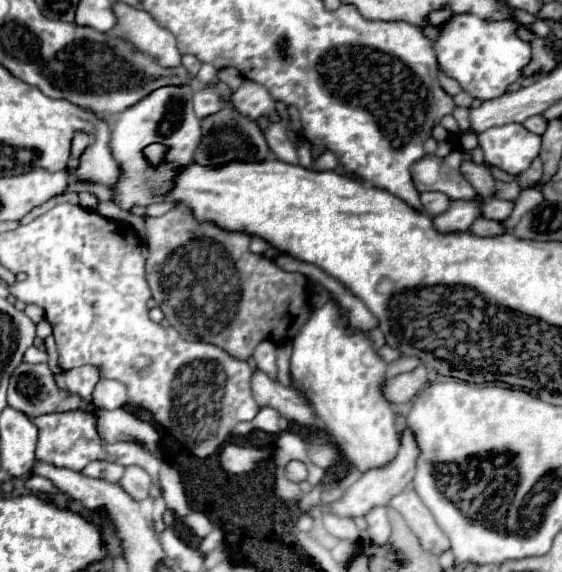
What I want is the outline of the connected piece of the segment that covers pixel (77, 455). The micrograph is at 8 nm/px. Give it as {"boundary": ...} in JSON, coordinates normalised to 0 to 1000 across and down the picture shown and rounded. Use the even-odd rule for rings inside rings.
{"boundary":[[[123,719],[123,722],[101,722],[101,726],[73,726],[55,733],[62,740],[62,747],[69,750],[69,771],[66,771],[66,788],[62,788],[62,806],[69,809],[87,809],[98,816],[116,816],[126,823],[144,823],[155,809],[169,806],[169,802],[187,802],[187,806],[201,806],[201,809],[215,809],[222,816],[230,813],[247,813],[254,816],[269,834],[276,851],[286,862],[283,851],[283,802],[276,802],[269,792],[258,792],[247,778],[240,774],[205,774],[194,778],[187,774],[169,750],[173,729],[155,722],[155,719]]]}

